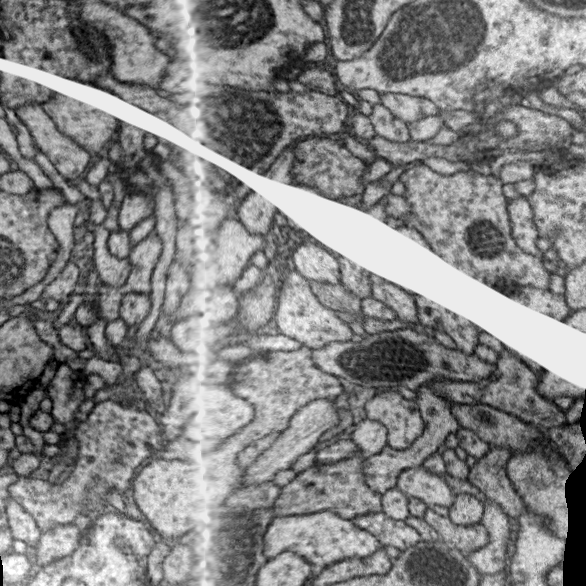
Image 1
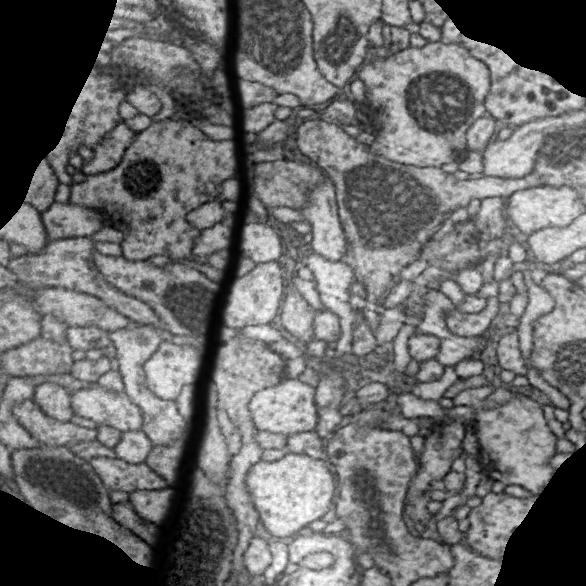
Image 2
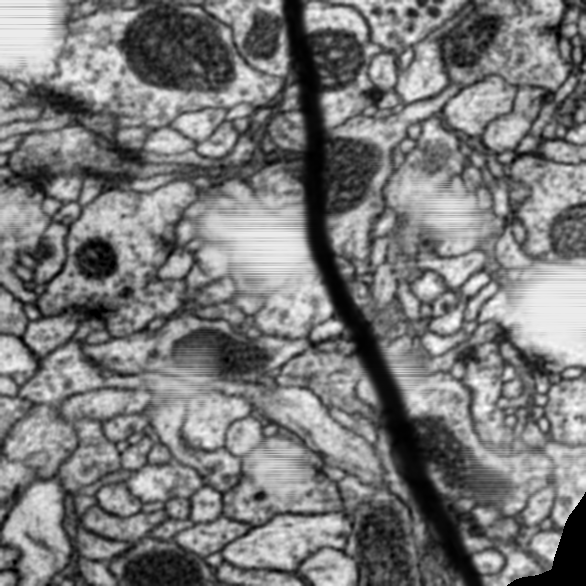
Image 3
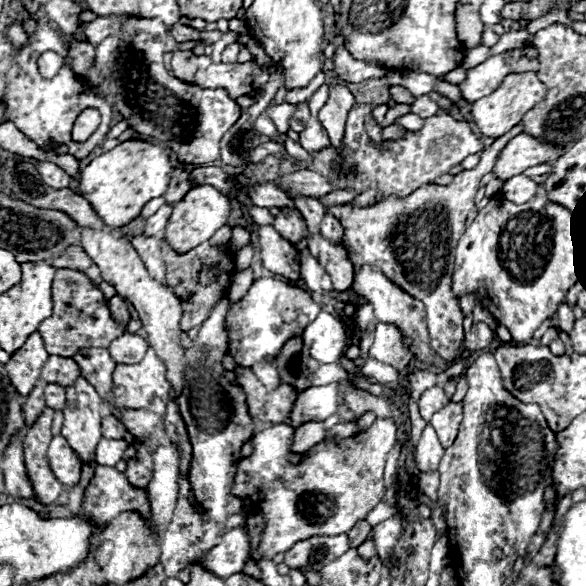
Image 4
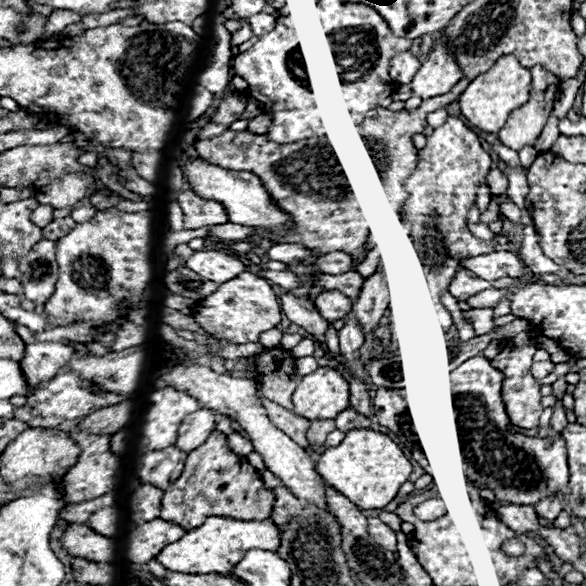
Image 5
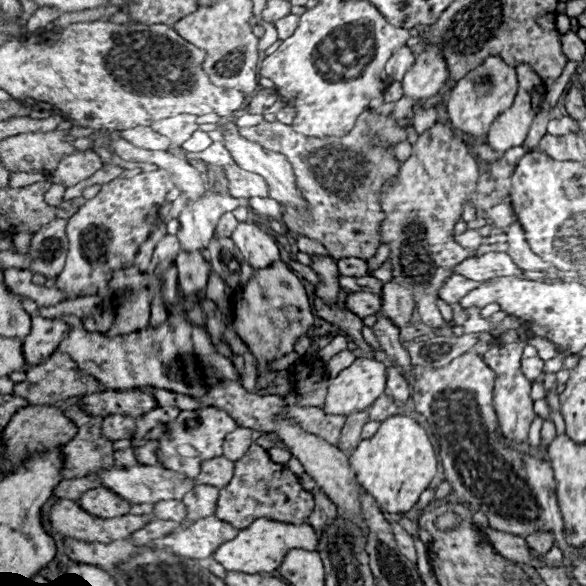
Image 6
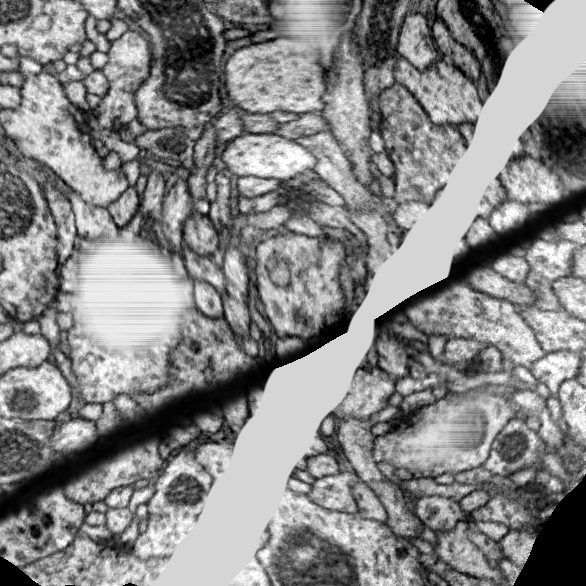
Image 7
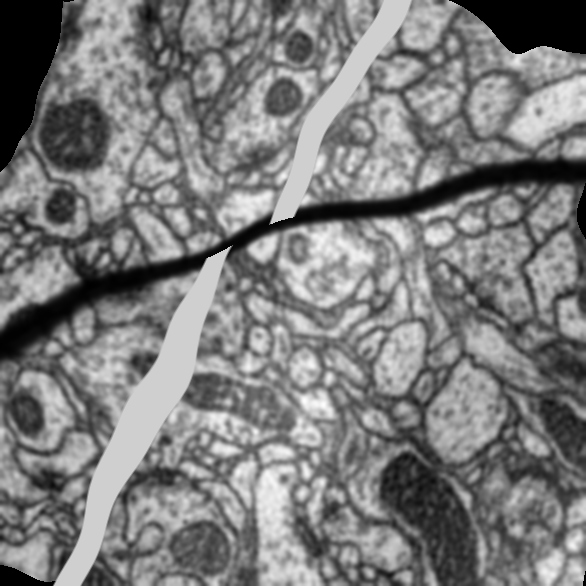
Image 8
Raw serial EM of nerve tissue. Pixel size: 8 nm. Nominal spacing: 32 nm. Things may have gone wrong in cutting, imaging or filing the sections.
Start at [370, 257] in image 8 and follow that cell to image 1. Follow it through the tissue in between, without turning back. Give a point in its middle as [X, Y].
[303, 316]

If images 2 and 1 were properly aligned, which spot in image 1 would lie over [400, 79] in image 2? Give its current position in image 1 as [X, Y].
[286, 19]

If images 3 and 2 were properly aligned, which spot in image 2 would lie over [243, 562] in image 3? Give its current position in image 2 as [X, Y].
[142, 513]

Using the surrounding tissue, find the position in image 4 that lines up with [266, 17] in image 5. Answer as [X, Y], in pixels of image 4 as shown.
[568, 312]

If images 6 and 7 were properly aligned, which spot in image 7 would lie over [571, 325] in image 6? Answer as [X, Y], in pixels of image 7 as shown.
[42, 105]

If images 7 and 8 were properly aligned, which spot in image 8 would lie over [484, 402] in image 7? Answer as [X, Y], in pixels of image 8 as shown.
[309, 100]

